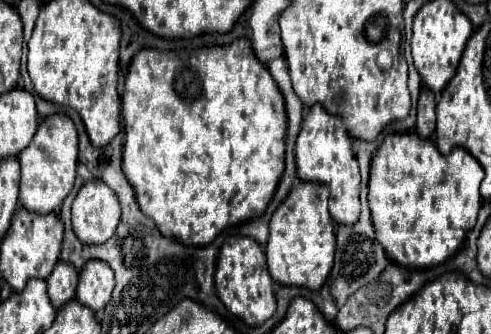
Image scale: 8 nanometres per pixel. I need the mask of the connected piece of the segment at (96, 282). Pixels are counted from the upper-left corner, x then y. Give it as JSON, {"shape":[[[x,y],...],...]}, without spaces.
{"shape":[[[89,260],[79,272],[77,300],[93,312],[99,312],[109,302],[113,286],[113,270],[109,270],[109,266],[101,260]]]}

